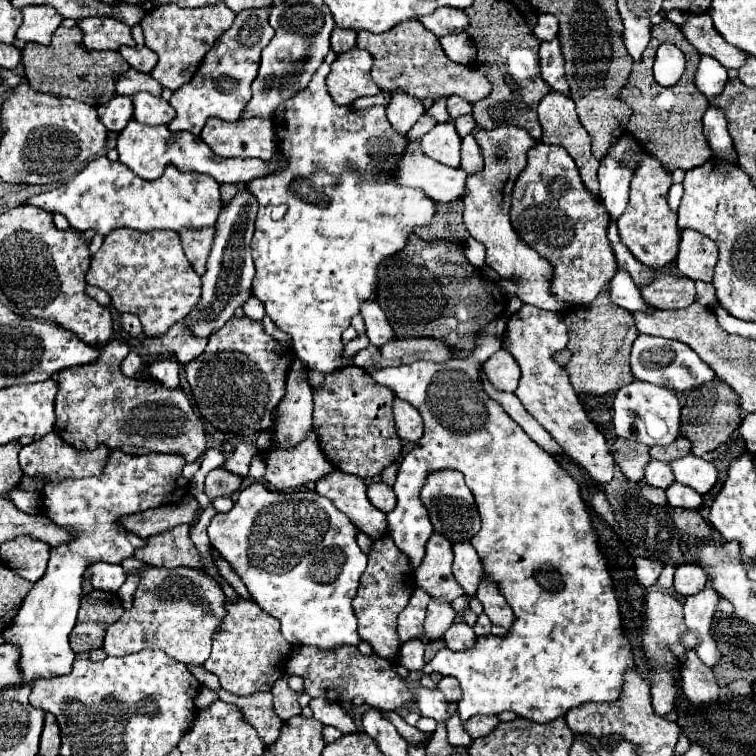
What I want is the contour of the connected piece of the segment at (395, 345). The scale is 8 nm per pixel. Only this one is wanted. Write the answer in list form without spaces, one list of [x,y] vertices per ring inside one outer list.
[[[396,338],[382,348],[380,366],[400,366],[416,360],[444,362],[452,358],[452,350],[438,338]]]

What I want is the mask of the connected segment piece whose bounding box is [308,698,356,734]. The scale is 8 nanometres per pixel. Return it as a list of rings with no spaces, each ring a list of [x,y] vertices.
[[[318,698],[318,700],[310,700],[308,708],[312,710],[314,718],[320,720],[322,724],[336,726],[336,728],[342,730],[344,734],[356,732],[354,720],[348,716],[348,712],[346,712],[340,704],[334,704],[334,702],[328,702],[328,700],[324,700],[324,698]]]

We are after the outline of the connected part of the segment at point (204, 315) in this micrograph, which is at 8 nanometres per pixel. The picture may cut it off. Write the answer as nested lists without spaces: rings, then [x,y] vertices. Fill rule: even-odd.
[[[238,188],[234,198],[222,206],[216,222],[216,236],[206,262],[206,272],[202,276],[202,296],[196,308],[188,312],[186,326],[198,338],[208,338],[220,330],[232,316],[252,296],[254,264],[250,256],[250,240],[254,234],[254,220],[258,214],[258,200],[248,188]]]

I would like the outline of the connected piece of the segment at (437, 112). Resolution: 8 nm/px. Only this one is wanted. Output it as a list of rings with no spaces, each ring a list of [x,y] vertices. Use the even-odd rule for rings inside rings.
[[[446,98],[436,100],[436,102],[432,104],[432,108],[428,108],[426,112],[428,112],[428,116],[432,116],[436,122],[447,122],[450,120],[446,109]]]

